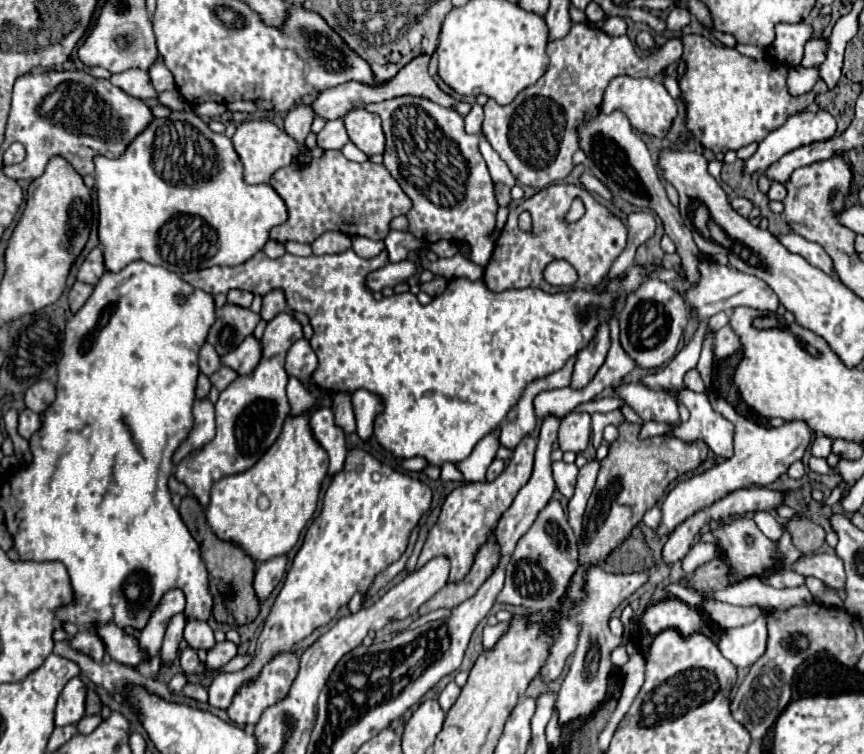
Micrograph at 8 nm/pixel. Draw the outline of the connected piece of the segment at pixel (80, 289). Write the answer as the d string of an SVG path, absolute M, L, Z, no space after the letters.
M74 282L72 290L70 290L70 296L68 296L68 304L70 304L70 312L78 312L82 308L82 304L88 300L88 296L92 294L92 286L90 284L84 284L84 282Z

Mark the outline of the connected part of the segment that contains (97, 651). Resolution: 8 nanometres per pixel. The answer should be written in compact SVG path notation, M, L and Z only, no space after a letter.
M90 630L78 632L78 634L74 636L72 644L74 644L74 648L78 648L80 652L86 652L88 656L92 656L92 658L98 660L98 662L100 662L100 660L104 658L104 654L106 654L106 646L104 646L102 638L100 638L96 632L90 632Z

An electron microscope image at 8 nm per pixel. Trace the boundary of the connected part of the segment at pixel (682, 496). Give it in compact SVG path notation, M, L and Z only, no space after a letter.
M710 394L710 404L716 412L720 412L726 420L730 420L736 426L736 434L734 434L734 456L712 466L710 470L692 476L690 480L678 482L670 494L666 496L666 500L662 502L662 524L656 530L658 536L666 536L670 534L680 522L684 522L686 518L690 518L694 512L704 510L706 506L710 506L712 502L724 498L726 494L740 490L740 488L750 488L750 486L768 486L772 484L778 476L782 476L792 462L802 460L806 448L810 446L812 440L812 432L808 428L806 422L802 420L792 420L792 422L784 422L780 428L764 428L754 424L752 420L746 420L742 416L736 414L736 410L720 396Z

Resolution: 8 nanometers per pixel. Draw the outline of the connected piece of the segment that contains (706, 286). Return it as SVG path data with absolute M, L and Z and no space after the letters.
M708 258L700 260L698 270L700 270L698 288L694 288L694 292L686 292L686 296L684 296L688 300L688 304L694 304L694 310L698 312L698 318L710 318L718 312L728 312L736 306L748 306L748 308L756 308L756 310L776 312L778 296L760 278L756 278L752 274L738 272L736 268L730 268L730 266L722 266L718 262L708 260Z

